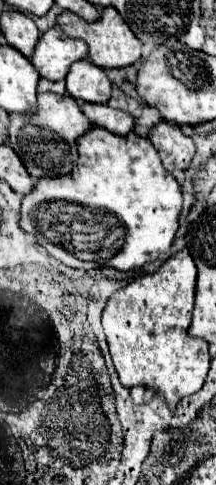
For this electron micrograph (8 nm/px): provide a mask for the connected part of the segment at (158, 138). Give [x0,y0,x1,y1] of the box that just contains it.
[148,121,196,171]

